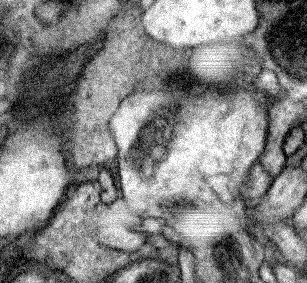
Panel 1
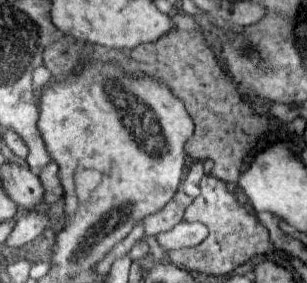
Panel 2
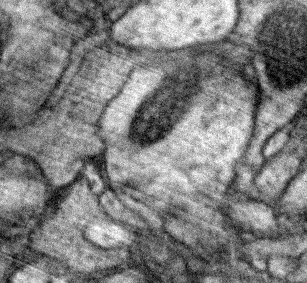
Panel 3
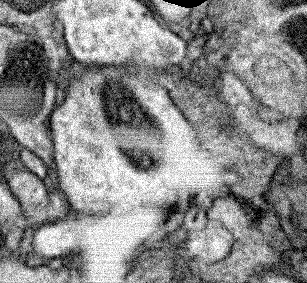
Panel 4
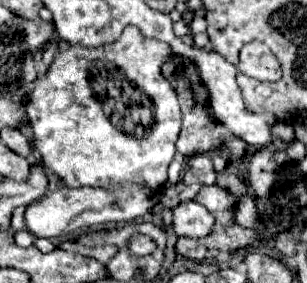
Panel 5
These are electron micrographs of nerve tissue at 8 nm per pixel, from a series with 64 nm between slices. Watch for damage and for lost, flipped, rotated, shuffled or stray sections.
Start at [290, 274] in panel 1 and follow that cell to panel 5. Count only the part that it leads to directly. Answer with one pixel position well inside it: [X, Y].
[8, 282]

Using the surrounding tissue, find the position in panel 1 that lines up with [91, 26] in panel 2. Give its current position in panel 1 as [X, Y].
[215, 25]

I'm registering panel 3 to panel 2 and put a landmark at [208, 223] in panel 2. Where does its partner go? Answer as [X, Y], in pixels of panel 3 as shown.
[87, 225]

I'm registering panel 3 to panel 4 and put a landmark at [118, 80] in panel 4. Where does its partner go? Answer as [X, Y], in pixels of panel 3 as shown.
[180, 62]

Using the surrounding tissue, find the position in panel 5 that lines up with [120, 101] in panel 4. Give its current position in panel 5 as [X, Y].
[108, 79]

